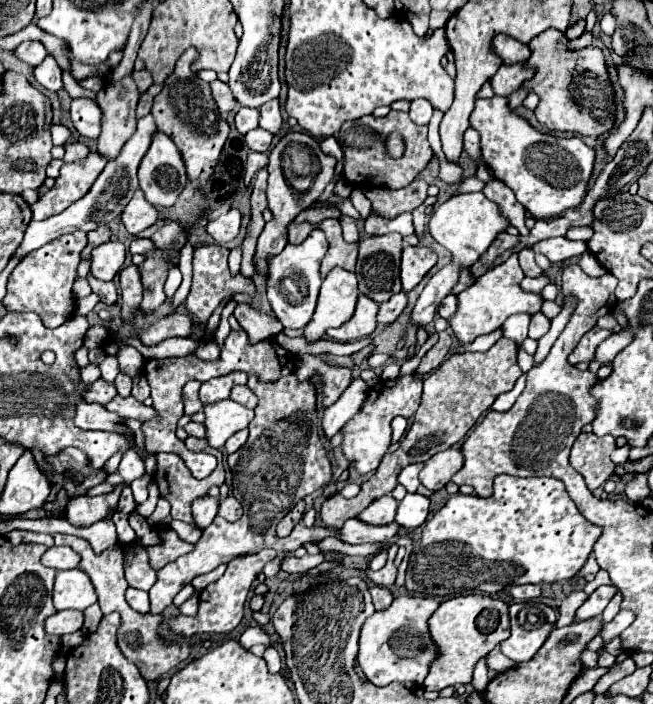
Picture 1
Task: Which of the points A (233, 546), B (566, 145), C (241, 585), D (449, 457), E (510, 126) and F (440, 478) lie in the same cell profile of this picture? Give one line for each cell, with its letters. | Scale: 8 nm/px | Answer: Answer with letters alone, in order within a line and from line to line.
A
B E
C
D F

